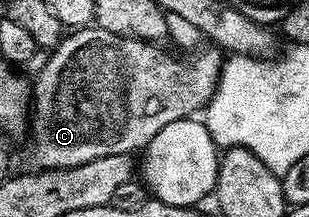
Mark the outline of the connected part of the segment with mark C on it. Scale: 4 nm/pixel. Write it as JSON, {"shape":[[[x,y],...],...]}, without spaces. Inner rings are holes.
{"shape":[[[86,26],[70,31],[61,43],[49,52],[49,61],[43,66],[41,72],[35,76],[31,84],[31,123],[27,128],[27,133],[29,132],[29,160],[33,163],[30,165],[37,170],[70,168],[71,166],[79,166],[83,162],[91,162],[95,158],[103,158],[107,154],[123,154],[124,152],[133,154],[136,153],[136,148],[144,150],[148,146],[149,140],[155,138],[155,134],[159,134],[159,130],[163,130],[163,126],[167,126],[167,122],[183,120],[200,113],[217,89],[217,80],[221,77],[223,63],[222,53],[217,50],[209,50],[213,52],[201,50],[185,59],[189,61],[185,61],[168,56],[161,48],[164,47],[153,42],[111,34],[107,30],[96,26]]]}

